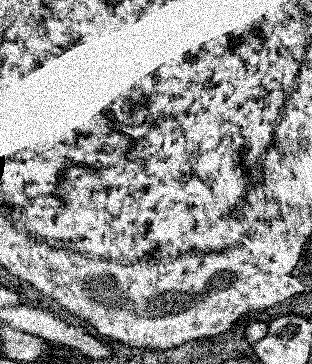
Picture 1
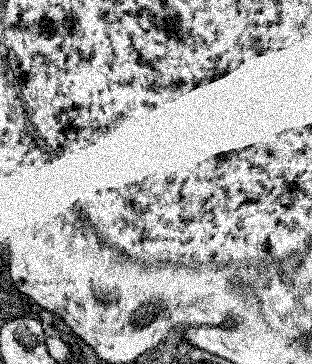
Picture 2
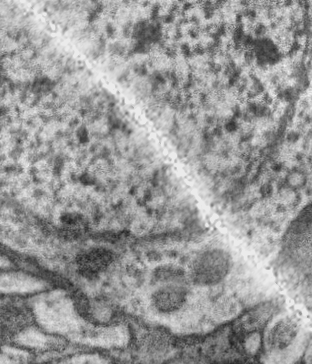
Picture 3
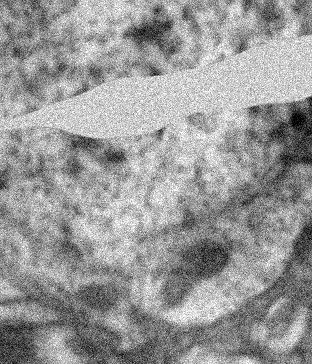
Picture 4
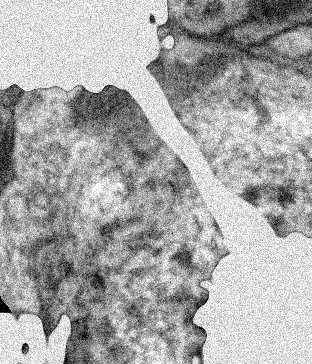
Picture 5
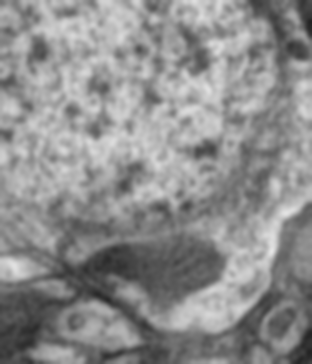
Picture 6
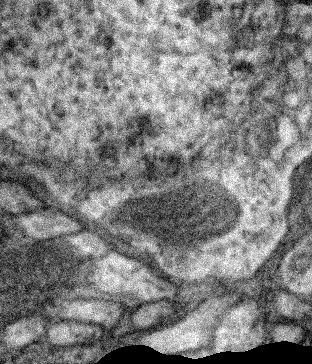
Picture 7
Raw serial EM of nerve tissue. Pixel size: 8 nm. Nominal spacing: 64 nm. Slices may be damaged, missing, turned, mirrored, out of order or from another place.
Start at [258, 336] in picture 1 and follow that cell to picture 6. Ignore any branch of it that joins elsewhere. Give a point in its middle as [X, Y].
[261, 360]

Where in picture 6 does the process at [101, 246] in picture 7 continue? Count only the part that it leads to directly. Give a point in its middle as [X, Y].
[60, 290]

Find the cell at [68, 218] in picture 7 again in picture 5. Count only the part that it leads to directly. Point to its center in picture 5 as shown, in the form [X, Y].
[297, 42]

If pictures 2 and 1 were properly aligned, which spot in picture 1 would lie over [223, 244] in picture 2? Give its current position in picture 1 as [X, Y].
[127, 235]

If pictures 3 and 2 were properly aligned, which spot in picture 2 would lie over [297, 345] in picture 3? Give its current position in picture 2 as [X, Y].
[7, 343]

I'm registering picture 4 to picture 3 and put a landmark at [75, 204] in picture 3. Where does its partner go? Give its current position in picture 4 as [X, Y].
[67, 232]

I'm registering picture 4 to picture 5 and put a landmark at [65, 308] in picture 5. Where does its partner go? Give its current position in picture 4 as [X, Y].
[281, 32]

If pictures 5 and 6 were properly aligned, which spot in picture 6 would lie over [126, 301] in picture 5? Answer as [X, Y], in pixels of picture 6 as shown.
[207, 75]

